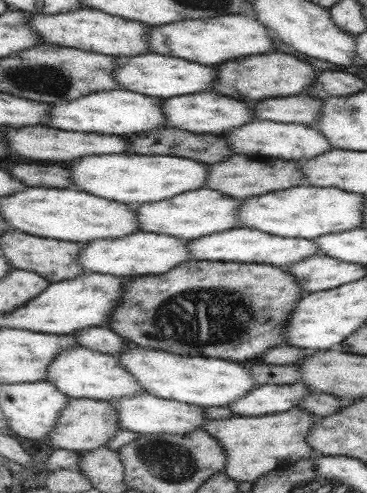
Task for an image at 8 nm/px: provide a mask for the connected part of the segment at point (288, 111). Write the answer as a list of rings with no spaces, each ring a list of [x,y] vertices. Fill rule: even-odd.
[[[299,94],[258,100],[251,103],[251,109],[256,111],[256,120],[314,126],[310,123],[318,120],[316,117],[322,112],[322,104],[323,101],[319,98],[312,99],[307,94]]]

